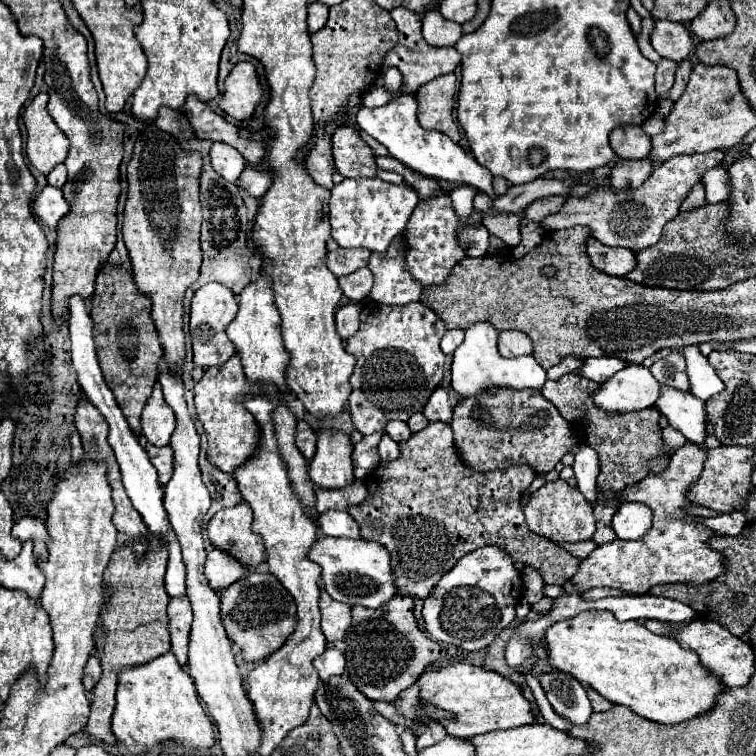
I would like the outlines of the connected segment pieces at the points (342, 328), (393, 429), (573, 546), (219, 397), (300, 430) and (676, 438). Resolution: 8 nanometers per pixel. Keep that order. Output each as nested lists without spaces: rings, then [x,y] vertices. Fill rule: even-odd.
[[[345,305],[345,307],[337,309],[335,323],[337,323],[337,333],[341,335],[341,339],[349,339],[349,337],[353,337],[357,333],[359,313],[361,313],[359,305]]]
[[[391,421],[391,423],[387,423],[385,433],[387,433],[393,441],[397,441],[397,443],[403,443],[403,441],[407,441],[407,439],[413,435],[413,431],[409,429],[409,425],[407,425],[405,421]]]
[[[587,541],[587,543],[561,543],[561,547],[565,547],[567,551],[571,551],[573,555],[577,555],[579,559],[585,559],[597,545],[593,541]]]
[[[235,353],[227,363],[209,367],[203,375],[203,379],[195,387],[195,409],[197,417],[203,423],[203,429],[207,433],[207,459],[221,471],[233,475],[241,463],[247,463],[255,449],[259,447],[259,423],[255,417],[245,409],[245,397],[249,393],[263,395],[263,385],[247,383],[241,357]]]
[[[299,421],[297,423],[297,447],[299,447],[299,451],[303,453],[303,457],[309,461],[311,457],[313,457],[313,453],[315,453],[315,443],[317,443],[317,435],[315,435],[315,431],[309,427],[309,423],[307,421]]]
[[[667,425],[667,427],[663,429],[663,437],[665,437],[665,443],[669,445],[671,451],[677,451],[677,449],[687,441],[685,435],[683,435],[679,429],[671,427],[671,425]]]

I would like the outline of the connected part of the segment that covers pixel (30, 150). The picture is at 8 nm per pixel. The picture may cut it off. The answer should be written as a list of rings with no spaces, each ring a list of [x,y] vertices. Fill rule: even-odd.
[[[39,93],[23,111],[23,123],[27,129],[27,157],[31,165],[43,175],[51,173],[53,167],[65,161],[69,151],[69,139],[55,125],[47,113],[47,93]]]

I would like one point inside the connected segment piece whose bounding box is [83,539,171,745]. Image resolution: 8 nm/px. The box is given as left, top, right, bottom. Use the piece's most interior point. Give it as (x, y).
(133, 630)

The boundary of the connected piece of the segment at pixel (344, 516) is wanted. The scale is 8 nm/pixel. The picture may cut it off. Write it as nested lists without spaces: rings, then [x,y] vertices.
[[[327,511],[327,513],[319,515],[319,531],[329,537],[361,539],[359,527],[347,511]]]

